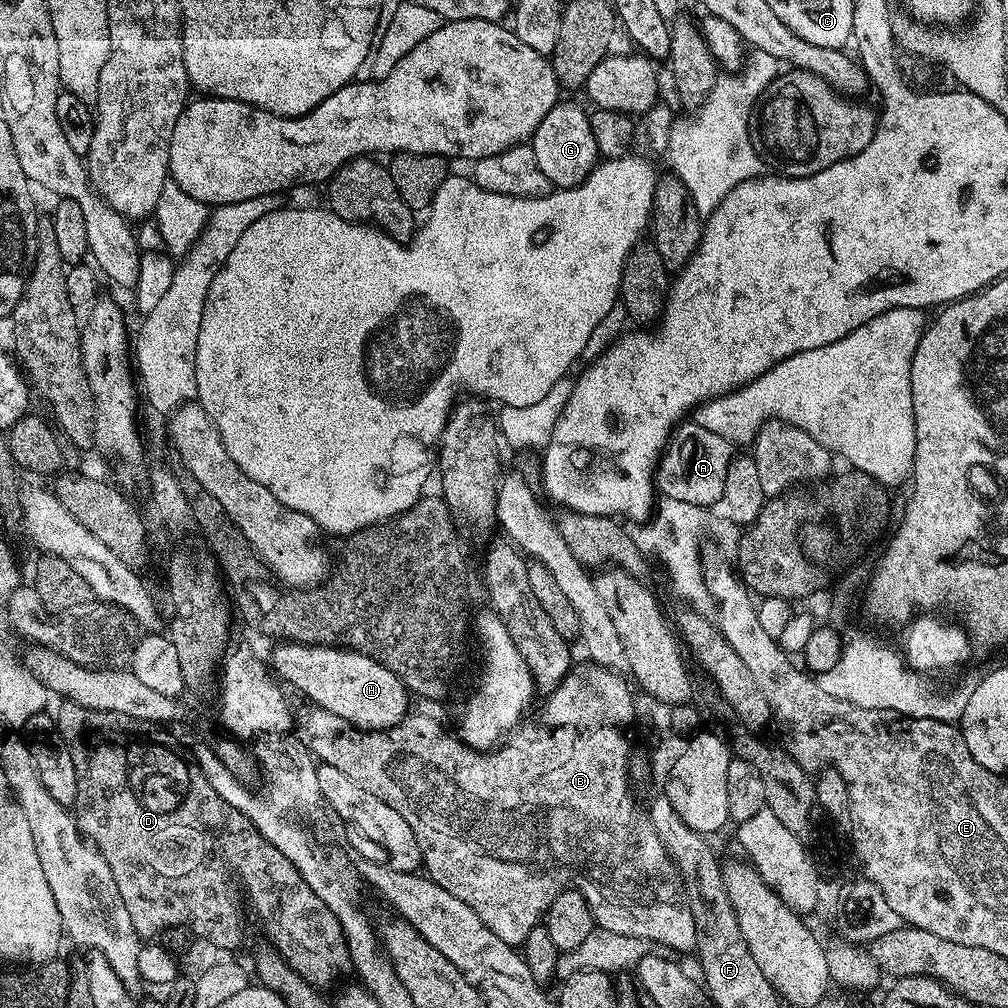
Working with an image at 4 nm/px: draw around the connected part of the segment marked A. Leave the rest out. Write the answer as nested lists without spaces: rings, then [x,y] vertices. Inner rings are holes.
[[[693,420],[681,421],[673,429],[664,453],[657,461],[655,487],[663,496],[703,508],[712,508],[715,503],[723,501],[726,470],[733,459],[734,448],[730,442]]]

